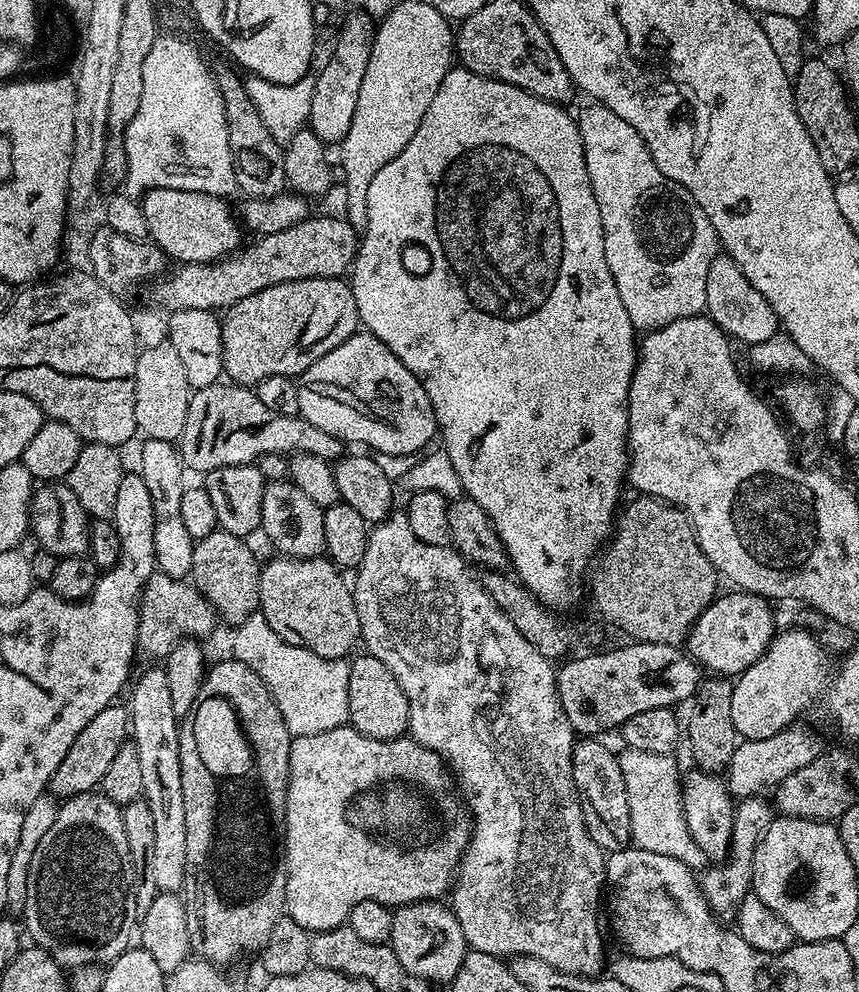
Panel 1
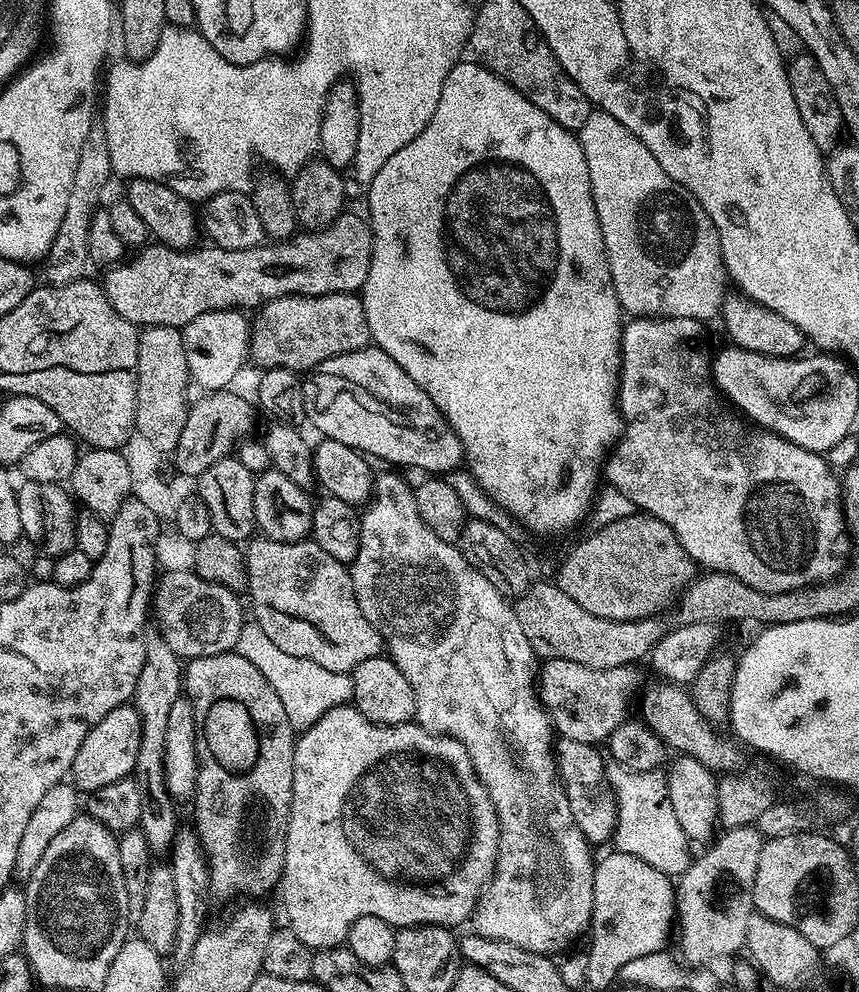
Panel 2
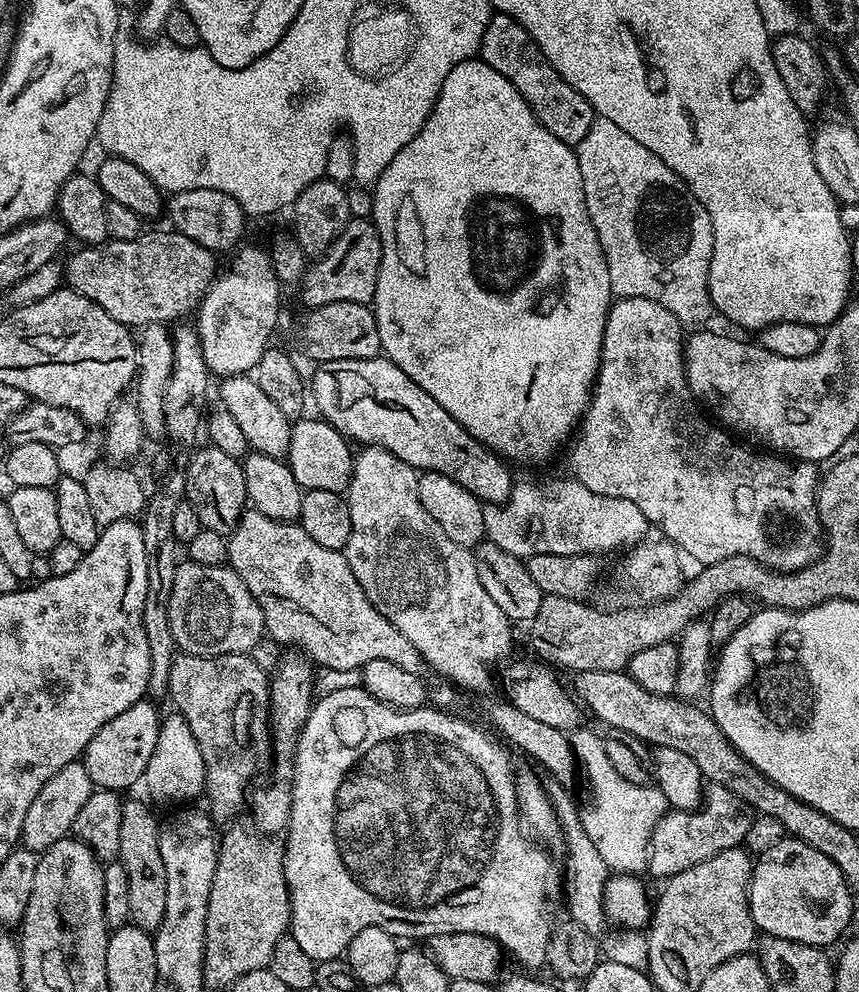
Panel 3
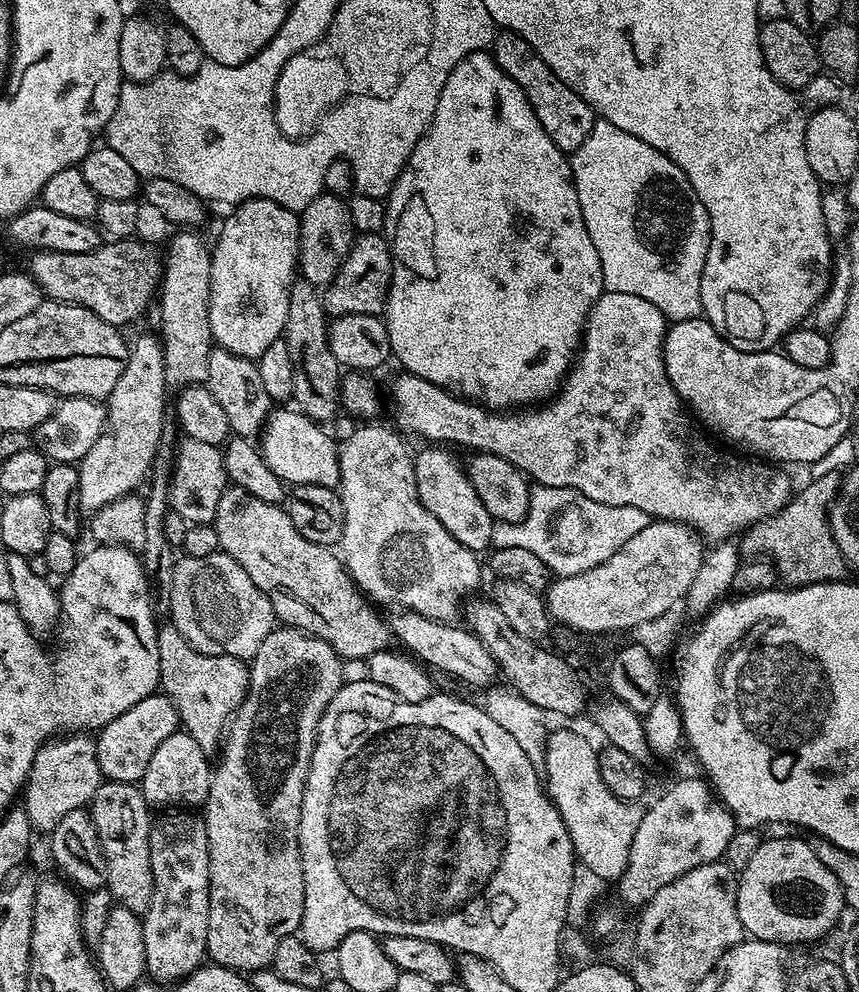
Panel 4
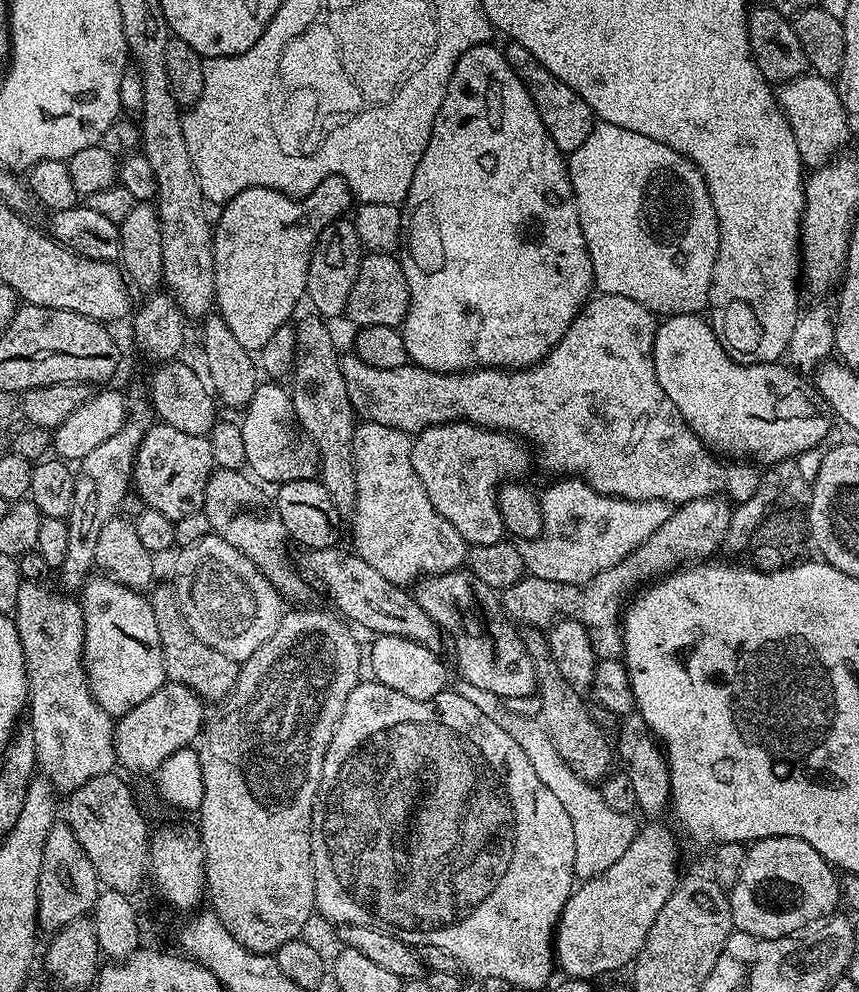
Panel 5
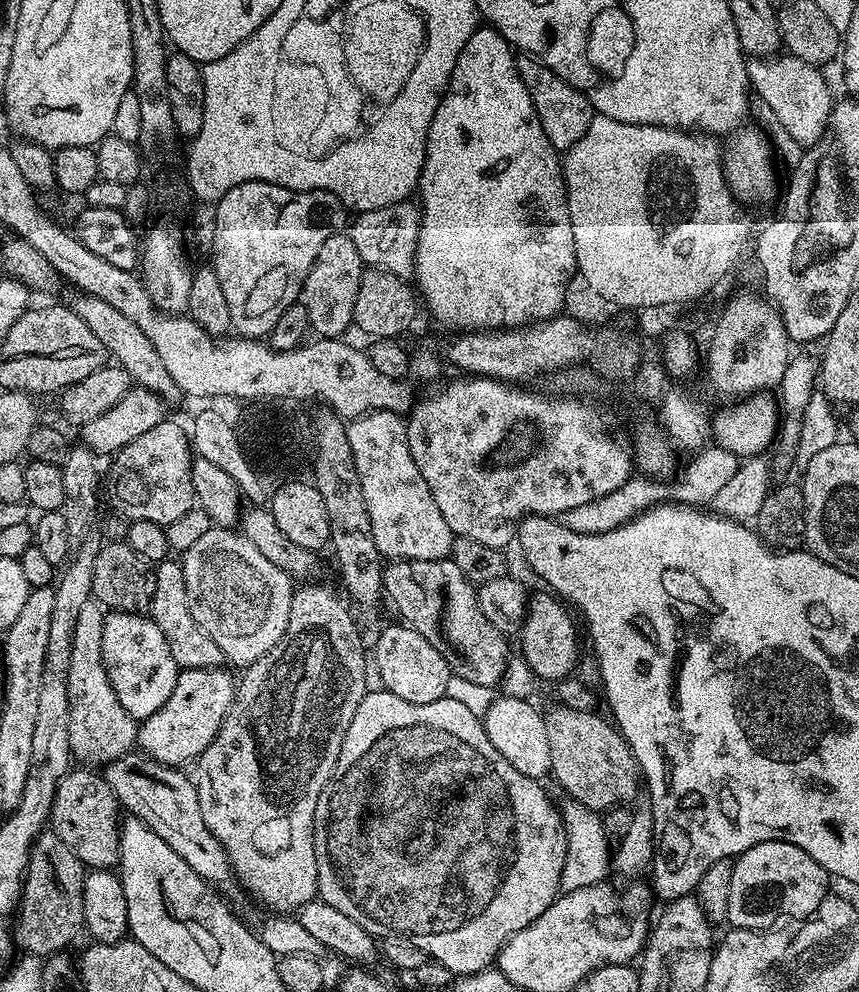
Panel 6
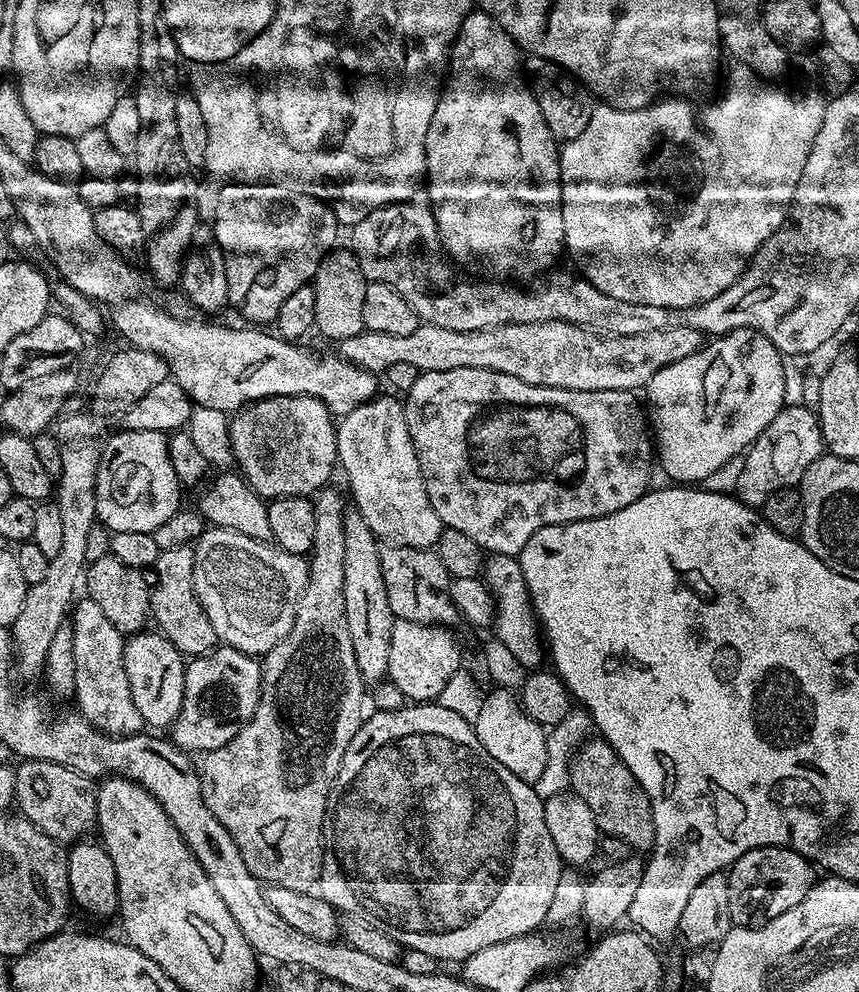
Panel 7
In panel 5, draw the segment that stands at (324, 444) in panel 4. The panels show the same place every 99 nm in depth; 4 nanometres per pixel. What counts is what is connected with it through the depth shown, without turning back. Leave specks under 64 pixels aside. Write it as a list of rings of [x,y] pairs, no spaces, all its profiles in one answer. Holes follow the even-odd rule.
[[[257,383],[254,398],[250,398],[248,407],[243,409],[244,420],[239,421],[247,471],[257,481],[265,485],[272,484],[271,486],[295,480],[310,480],[318,472],[316,447],[298,427],[292,414],[292,397],[289,389],[285,385],[283,388],[280,384],[283,383]]]

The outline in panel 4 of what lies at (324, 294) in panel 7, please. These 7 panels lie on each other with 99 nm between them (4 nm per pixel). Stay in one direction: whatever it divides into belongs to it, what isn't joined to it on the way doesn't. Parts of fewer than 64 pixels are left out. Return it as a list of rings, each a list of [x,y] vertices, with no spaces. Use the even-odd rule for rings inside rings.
[[[324,190],[315,196],[306,206],[300,217],[300,258],[298,261],[299,275],[310,282],[318,290],[328,287],[328,283],[338,274],[342,262],[348,256],[354,239],[354,229],[350,210],[341,197]]]

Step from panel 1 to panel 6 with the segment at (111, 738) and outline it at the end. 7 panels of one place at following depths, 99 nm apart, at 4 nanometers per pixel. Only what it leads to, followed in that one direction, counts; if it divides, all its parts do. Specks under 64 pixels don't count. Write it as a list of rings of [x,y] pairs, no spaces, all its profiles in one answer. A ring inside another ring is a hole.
[[[223,667],[185,668],[177,671],[176,685],[170,698],[166,698],[166,706],[162,706],[162,710],[150,714],[150,718],[139,721],[136,729],[136,743],[139,751],[143,755],[169,766],[184,766],[187,760],[192,762],[199,758],[206,750],[206,746],[210,746],[210,742],[214,742],[230,706],[236,701],[237,681],[234,676],[232,680],[231,674],[224,671]]]

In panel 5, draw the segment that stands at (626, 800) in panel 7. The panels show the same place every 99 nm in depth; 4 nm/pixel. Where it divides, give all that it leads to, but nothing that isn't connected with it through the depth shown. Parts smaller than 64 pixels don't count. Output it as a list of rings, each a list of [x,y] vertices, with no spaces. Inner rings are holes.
[[[528,626],[520,632],[520,642],[534,666],[536,680],[536,699],[540,712],[541,727],[552,740],[558,754],[570,767],[589,782],[604,779],[611,768],[612,748],[603,732],[603,727],[596,722],[591,709],[584,704],[583,695],[573,690],[554,662],[548,645],[548,637],[539,627]]]

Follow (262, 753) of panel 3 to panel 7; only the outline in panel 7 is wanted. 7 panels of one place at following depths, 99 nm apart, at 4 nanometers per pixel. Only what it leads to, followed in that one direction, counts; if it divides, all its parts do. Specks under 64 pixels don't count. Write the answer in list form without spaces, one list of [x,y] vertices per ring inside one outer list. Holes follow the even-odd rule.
[[[193,545],[174,546],[170,550],[160,550],[160,556],[154,565],[156,580],[151,585],[152,607],[151,619],[156,620],[155,627],[161,636],[170,641],[185,657],[195,658],[207,656],[218,641],[214,626],[210,626],[210,618],[206,618],[206,610],[198,602],[194,594],[194,548]]]

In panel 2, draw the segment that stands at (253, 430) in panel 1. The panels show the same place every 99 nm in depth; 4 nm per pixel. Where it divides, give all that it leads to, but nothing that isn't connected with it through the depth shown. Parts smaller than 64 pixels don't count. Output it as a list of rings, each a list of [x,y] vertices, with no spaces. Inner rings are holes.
[[[217,389],[205,393],[200,400],[189,405],[186,422],[175,446],[172,459],[177,470],[192,478],[198,478],[206,469],[222,457],[229,455],[233,448],[247,437],[256,420],[253,406],[233,389]]]

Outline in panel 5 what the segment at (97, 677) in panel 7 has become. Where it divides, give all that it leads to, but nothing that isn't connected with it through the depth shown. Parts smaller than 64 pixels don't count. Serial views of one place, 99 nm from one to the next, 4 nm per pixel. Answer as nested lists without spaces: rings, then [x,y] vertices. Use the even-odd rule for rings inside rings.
[[[21,583],[18,590],[18,602],[14,619],[16,621],[16,629],[18,630],[18,638],[22,642],[22,650],[24,651],[24,665],[28,671],[28,702],[27,707],[32,708],[32,721],[30,727],[34,734],[34,750],[36,751],[36,762],[39,771],[44,775],[51,784],[56,787],[57,793],[70,794],[78,786],[82,786],[86,782],[90,782],[90,778],[98,778],[102,774],[112,772],[117,767],[116,751],[114,750],[114,720],[106,714],[106,710],[102,710],[102,706],[98,706],[98,702],[92,698],[92,692],[88,689],[88,675],[84,673],[84,615],[80,609],[79,603],[72,602],[68,604],[68,600],[59,591],[51,592],[48,586],[44,584]]]

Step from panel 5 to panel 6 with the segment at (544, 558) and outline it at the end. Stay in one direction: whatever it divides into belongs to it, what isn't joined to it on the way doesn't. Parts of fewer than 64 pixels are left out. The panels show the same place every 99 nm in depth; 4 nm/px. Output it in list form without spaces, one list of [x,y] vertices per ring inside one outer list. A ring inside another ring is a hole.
[[[706,446],[702,448],[696,455],[696,460],[690,464],[684,465],[679,471],[678,477],[680,480],[674,481],[661,480],[658,478],[651,478],[645,476],[633,476],[628,480],[625,486],[620,487],[613,494],[608,494],[604,498],[596,499],[592,503],[586,503],[585,506],[576,507],[574,510],[565,513],[562,520],[568,528],[574,530],[576,533],[606,533],[612,529],[620,528],[622,525],[628,523],[634,516],[639,516],[644,510],[655,507],[661,503],[671,503],[675,501],[677,504],[684,504],[688,507],[704,508],[711,505],[713,498],[718,496],[720,490],[723,489],[734,478],[734,474],[740,465],[739,457],[734,454],[730,454],[729,451],[722,450],[715,446]]]

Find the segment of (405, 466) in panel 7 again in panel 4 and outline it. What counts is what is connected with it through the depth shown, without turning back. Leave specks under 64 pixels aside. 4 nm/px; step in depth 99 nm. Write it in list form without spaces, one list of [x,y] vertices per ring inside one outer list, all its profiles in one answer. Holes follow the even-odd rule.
[[[364,422],[361,428],[356,428],[352,433],[348,436],[348,441],[345,444],[341,443],[339,445],[340,450],[340,482],[338,485],[338,491],[340,494],[340,501],[344,504],[344,529],[342,530],[342,534],[340,535],[340,542],[338,545],[339,555],[342,557],[344,561],[344,567],[348,569],[348,574],[351,576],[352,580],[355,582],[357,588],[360,589],[361,592],[364,593],[365,596],[368,597],[369,601],[375,602],[377,605],[380,604],[393,604],[391,607],[396,610],[403,610],[406,612],[417,612],[418,614],[422,614],[430,618],[431,620],[443,620],[445,622],[451,621],[453,619],[452,616],[456,612],[456,607],[460,604],[460,596],[467,597],[469,594],[467,592],[472,592],[476,587],[480,584],[480,564],[478,561],[477,553],[470,551],[466,546],[462,546],[462,542],[458,542],[458,538],[454,538],[454,534],[450,534],[450,530],[446,530],[446,526],[442,526],[442,522],[438,522],[438,518],[434,518],[434,514],[430,514],[430,510],[426,510],[426,506],[422,506],[422,502],[418,498],[418,490],[416,489],[416,479],[414,478],[414,466],[416,465],[413,453],[410,451],[408,453],[408,448],[404,445],[405,437],[401,435],[399,431],[393,430],[391,427],[383,428],[382,425],[376,424],[380,422]]]

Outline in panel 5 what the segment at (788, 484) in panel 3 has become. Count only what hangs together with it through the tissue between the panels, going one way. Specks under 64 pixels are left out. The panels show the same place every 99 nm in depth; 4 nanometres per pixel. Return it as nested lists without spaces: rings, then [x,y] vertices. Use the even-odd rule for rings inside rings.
[[[596,294],[581,308],[574,322],[570,322],[566,334],[550,354],[530,368],[501,370],[477,366],[467,372],[435,372],[411,362],[397,368],[379,368],[348,354],[341,359],[340,369],[342,378],[346,378],[346,394],[350,394],[352,411],[361,421],[370,424],[390,426],[409,434],[453,422],[511,432],[534,446],[535,459],[536,456],[540,459],[542,467],[584,480],[602,495],[626,500],[662,499],[679,506],[717,494],[732,502],[750,498],[761,473],[755,472],[751,463],[725,462],[709,451],[692,433],[682,414],[678,414],[678,406],[666,398],[666,390],[658,386],[652,361],[657,323],[653,312],[634,302],[634,298]]]

